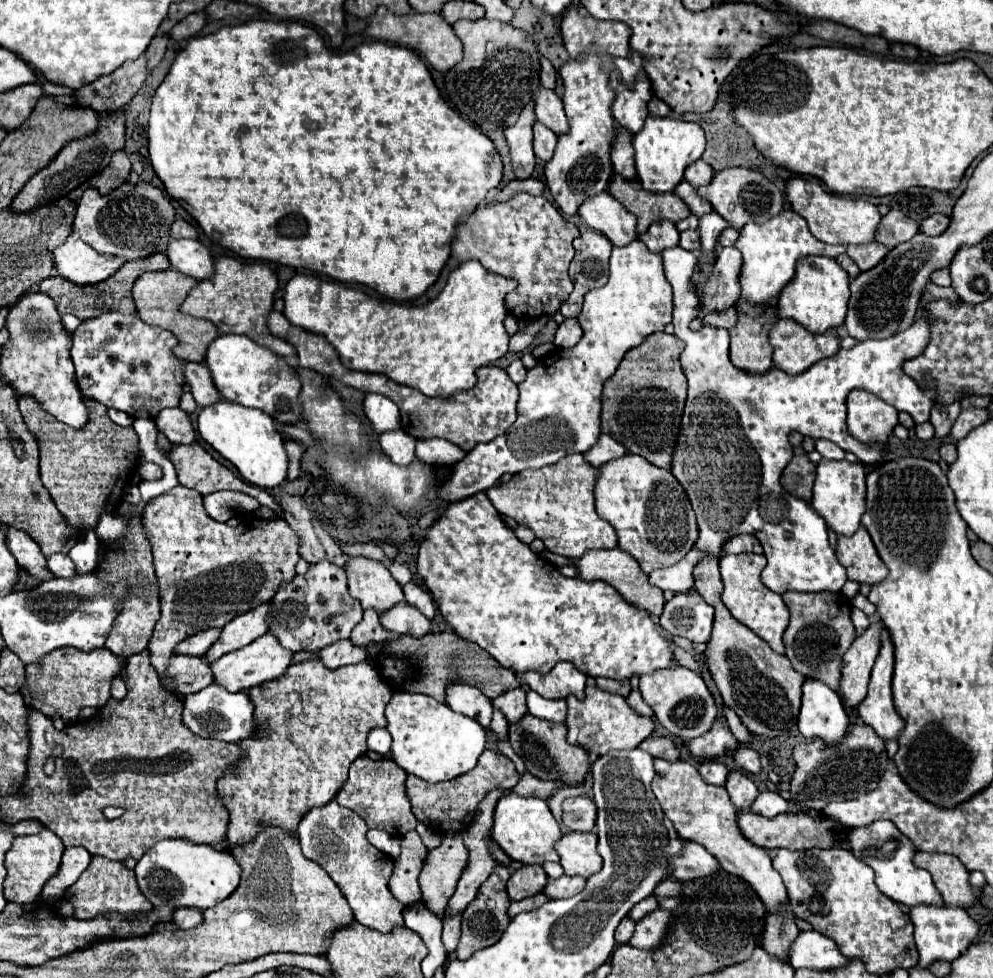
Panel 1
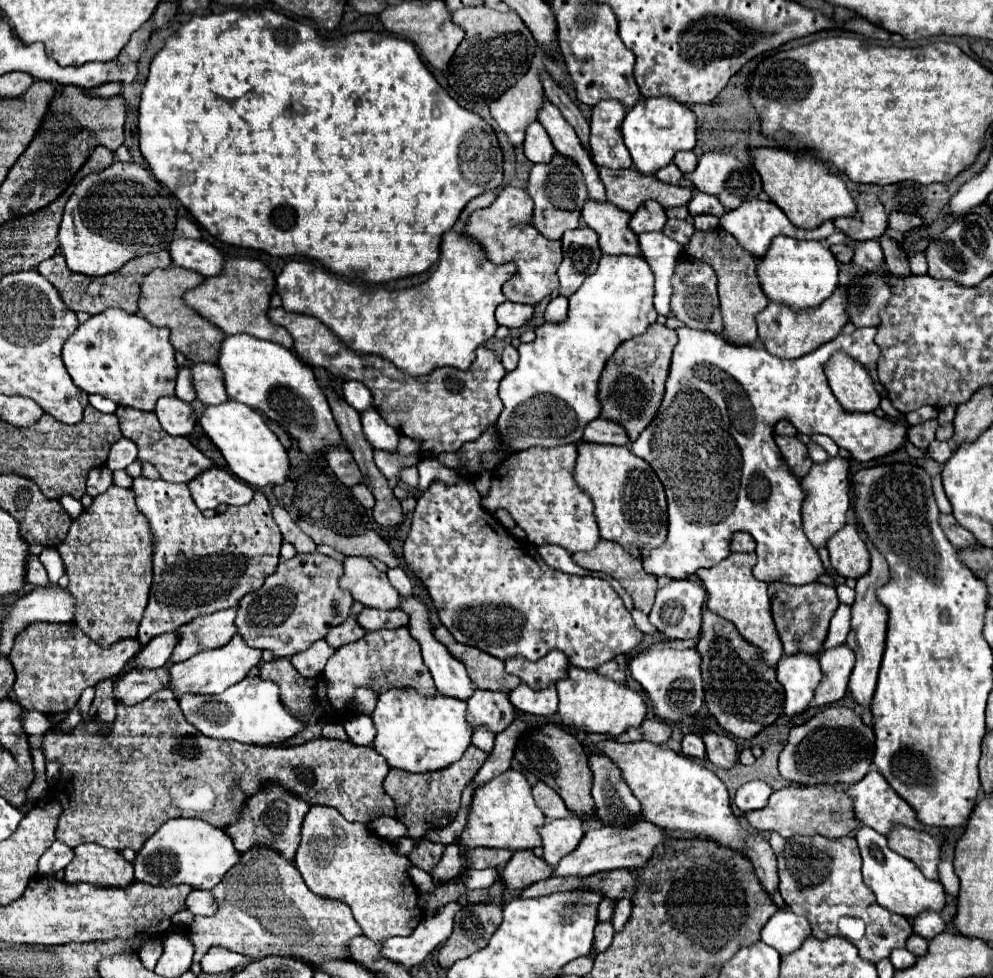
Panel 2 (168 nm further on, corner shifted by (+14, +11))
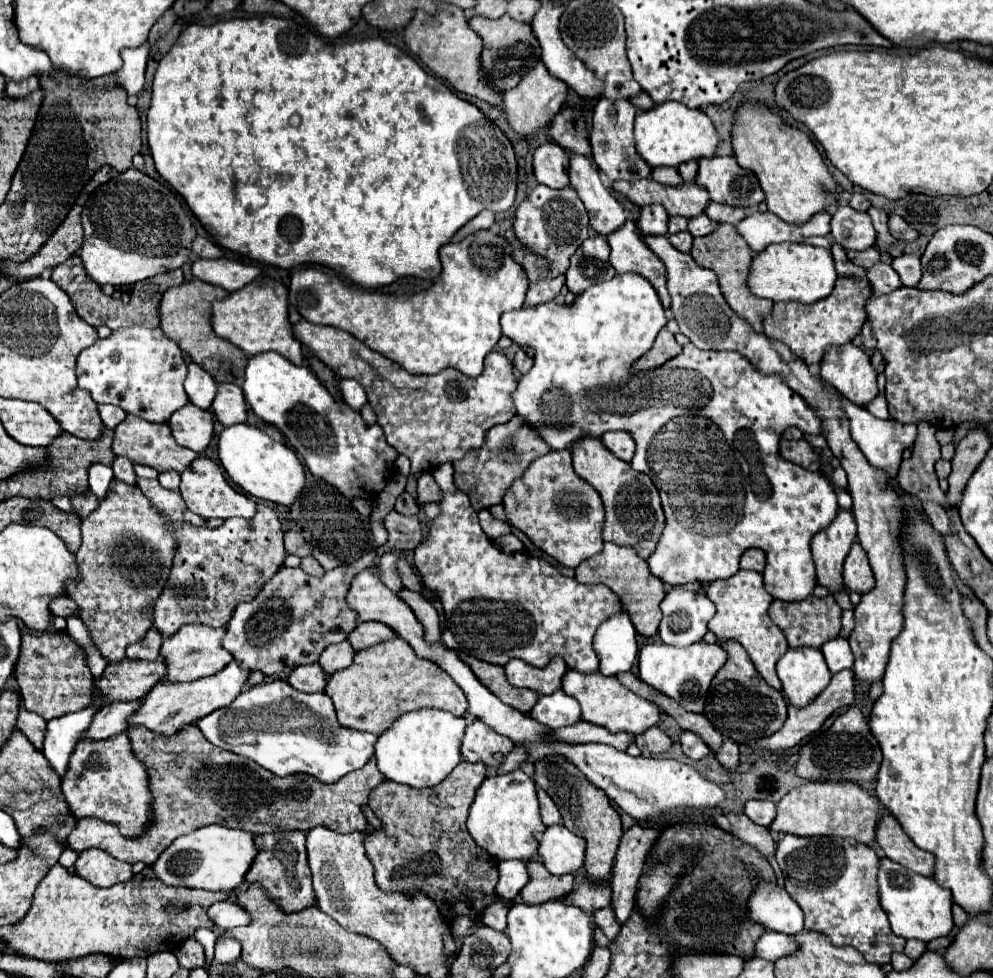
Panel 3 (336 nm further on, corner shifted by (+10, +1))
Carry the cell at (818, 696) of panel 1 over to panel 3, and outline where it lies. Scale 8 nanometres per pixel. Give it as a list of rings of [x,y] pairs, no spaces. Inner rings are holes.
[[[814,647],[788,649],[776,663],[776,673],[794,707],[808,705],[832,679],[822,651]]]

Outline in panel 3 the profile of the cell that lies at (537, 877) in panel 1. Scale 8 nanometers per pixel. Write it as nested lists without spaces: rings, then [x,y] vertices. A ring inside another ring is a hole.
[[[528,861],[528,873],[530,881],[522,889],[520,897],[524,903],[546,903],[546,901],[558,901],[560,895],[568,895],[574,887],[572,875],[552,875],[540,861]]]

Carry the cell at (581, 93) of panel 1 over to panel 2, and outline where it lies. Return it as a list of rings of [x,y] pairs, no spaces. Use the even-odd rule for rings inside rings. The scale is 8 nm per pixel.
[[[554,153],[550,163],[536,163],[530,171],[530,183],[528,193],[534,199],[534,217],[532,225],[550,239],[562,239],[562,233],[566,229],[576,229],[580,211],[584,201],[588,199],[588,191],[584,185],[584,175],[580,173],[580,167],[564,155]]]

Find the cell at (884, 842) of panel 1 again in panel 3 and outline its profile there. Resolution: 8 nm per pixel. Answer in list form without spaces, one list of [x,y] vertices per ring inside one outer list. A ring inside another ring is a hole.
[[[884,857],[880,859],[878,885],[880,885],[880,901],[890,919],[894,935],[900,935],[904,939],[920,939],[928,943],[936,937],[946,937],[952,931],[954,921],[952,921],[950,891],[942,889],[934,879],[914,873],[912,869],[906,869]]]

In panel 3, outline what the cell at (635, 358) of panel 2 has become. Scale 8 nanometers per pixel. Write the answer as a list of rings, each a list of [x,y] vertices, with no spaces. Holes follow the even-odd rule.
[[[664,327],[664,329],[658,333],[658,337],[656,337],[652,349],[632,365],[632,373],[656,369],[656,367],[664,365],[668,359],[676,357],[680,351],[682,351],[682,347],[676,343],[674,335]]]

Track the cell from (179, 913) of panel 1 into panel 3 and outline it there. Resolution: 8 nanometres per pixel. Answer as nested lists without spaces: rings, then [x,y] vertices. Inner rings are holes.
[[[222,901],[222,903],[214,903],[208,909],[210,919],[216,923],[216,927],[220,931],[224,929],[234,929],[240,925],[248,925],[250,923],[250,915],[248,911],[244,911],[240,905],[236,905],[234,901]]]

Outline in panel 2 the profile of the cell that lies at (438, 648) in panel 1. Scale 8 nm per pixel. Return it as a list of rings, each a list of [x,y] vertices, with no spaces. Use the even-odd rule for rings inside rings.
[[[444,625],[434,627],[434,637],[444,647],[448,647],[452,657],[456,657],[460,663],[466,665],[468,677],[472,679],[472,683],[476,687],[490,689],[490,691],[506,691],[506,693],[510,693],[520,683],[518,677],[506,673],[504,661],[500,661],[500,659],[496,659],[496,657],[476,649],[476,647],[458,643]]]

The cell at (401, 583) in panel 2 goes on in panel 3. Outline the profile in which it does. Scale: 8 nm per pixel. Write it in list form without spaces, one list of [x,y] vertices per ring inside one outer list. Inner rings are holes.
[[[386,552],[380,557],[378,563],[378,575],[382,579],[382,583],[392,589],[394,593],[402,589],[402,581],[400,581],[399,574],[396,570],[398,556],[393,552]]]

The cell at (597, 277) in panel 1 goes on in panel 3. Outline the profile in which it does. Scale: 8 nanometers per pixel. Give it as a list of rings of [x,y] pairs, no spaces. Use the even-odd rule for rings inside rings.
[[[602,235],[586,239],[572,255],[572,267],[566,271],[566,285],[574,295],[588,287],[608,281],[616,275],[610,267],[610,245]]]

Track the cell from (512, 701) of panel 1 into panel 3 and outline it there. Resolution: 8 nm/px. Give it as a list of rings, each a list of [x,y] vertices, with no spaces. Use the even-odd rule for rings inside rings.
[[[476,719],[466,727],[460,753],[462,753],[462,761],[466,763],[484,763],[486,767],[496,769],[500,767],[500,763],[504,763],[512,747],[514,743],[508,737],[498,735],[480,719]]]

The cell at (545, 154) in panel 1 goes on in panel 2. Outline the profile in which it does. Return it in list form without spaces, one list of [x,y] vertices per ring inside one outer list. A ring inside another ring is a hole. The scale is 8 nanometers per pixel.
[[[538,121],[528,125],[528,129],[526,129],[524,155],[532,163],[548,163],[550,157],[554,155],[554,145],[552,145],[552,141],[548,139],[548,133],[544,131],[544,127]]]

